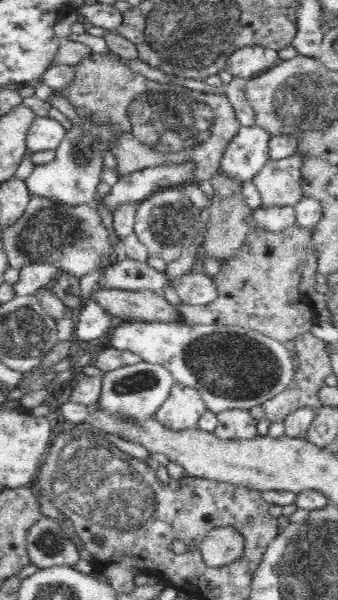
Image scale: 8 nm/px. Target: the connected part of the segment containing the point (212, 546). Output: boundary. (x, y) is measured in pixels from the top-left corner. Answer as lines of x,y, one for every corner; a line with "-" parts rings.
231,526
208,531
201,543
204,562
213,568
224,568
231,564
243,554
244,550
244,538

